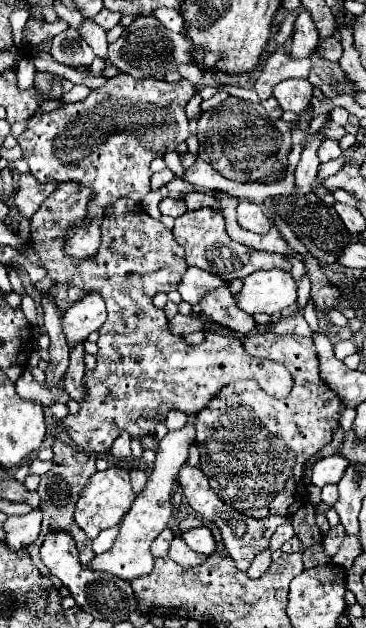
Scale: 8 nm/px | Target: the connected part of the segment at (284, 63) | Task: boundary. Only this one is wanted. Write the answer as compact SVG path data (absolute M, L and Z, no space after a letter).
M277 49L267 59L259 79L255 81L255 91L257 91L259 99L269 99L273 85L277 85L283 79L289 79L289 77L307 79L309 63L311 63L309 59L289 59L285 49Z

